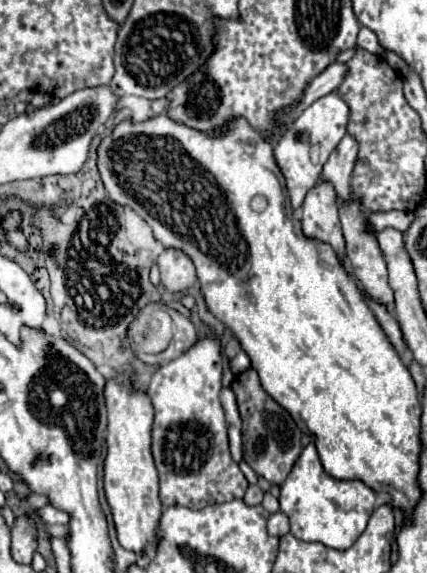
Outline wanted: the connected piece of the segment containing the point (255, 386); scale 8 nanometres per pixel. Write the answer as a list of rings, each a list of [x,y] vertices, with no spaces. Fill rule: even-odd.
[[[247,369],[239,373],[233,379],[231,389],[237,397],[239,413],[243,419],[243,451],[245,451],[243,459],[257,475],[265,477],[271,485],[281,485],[301,453],[299,427],[295,425],[291,415],[275,399],[271,399],[271,395],[261,387],[255,369]]]

